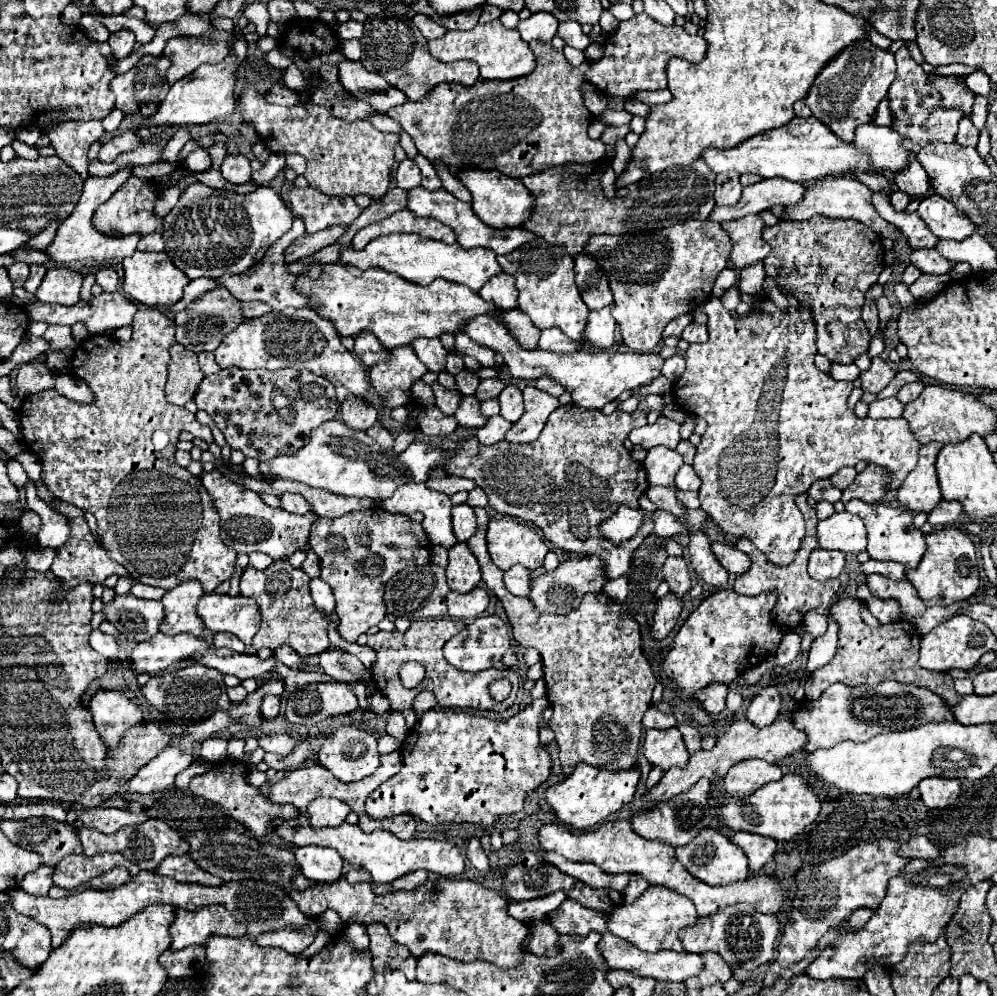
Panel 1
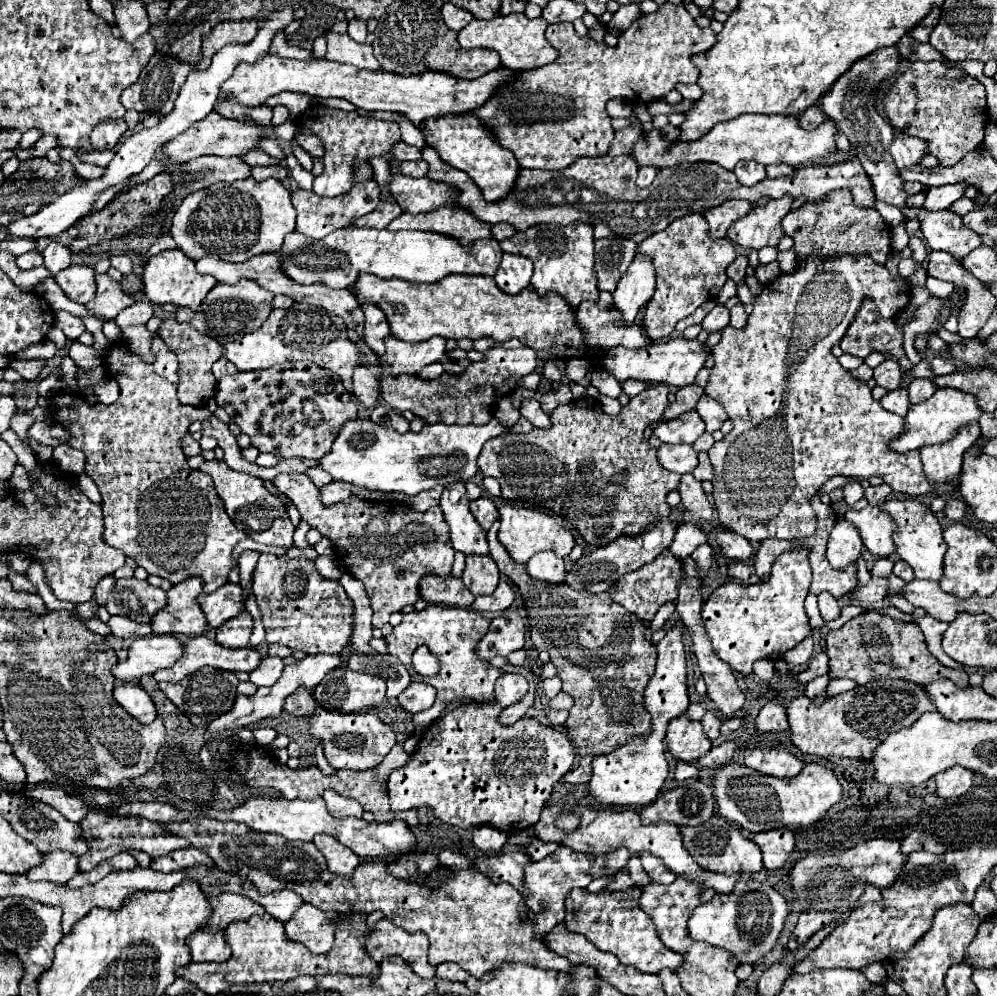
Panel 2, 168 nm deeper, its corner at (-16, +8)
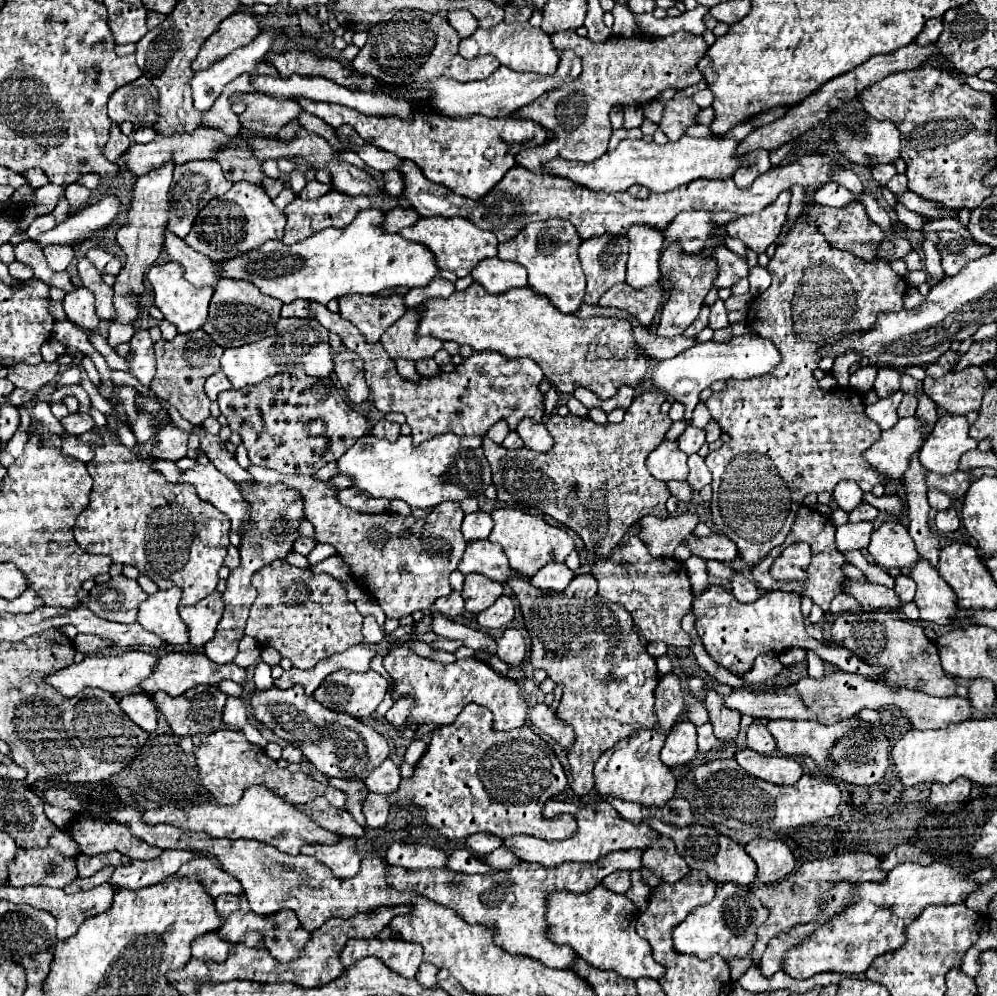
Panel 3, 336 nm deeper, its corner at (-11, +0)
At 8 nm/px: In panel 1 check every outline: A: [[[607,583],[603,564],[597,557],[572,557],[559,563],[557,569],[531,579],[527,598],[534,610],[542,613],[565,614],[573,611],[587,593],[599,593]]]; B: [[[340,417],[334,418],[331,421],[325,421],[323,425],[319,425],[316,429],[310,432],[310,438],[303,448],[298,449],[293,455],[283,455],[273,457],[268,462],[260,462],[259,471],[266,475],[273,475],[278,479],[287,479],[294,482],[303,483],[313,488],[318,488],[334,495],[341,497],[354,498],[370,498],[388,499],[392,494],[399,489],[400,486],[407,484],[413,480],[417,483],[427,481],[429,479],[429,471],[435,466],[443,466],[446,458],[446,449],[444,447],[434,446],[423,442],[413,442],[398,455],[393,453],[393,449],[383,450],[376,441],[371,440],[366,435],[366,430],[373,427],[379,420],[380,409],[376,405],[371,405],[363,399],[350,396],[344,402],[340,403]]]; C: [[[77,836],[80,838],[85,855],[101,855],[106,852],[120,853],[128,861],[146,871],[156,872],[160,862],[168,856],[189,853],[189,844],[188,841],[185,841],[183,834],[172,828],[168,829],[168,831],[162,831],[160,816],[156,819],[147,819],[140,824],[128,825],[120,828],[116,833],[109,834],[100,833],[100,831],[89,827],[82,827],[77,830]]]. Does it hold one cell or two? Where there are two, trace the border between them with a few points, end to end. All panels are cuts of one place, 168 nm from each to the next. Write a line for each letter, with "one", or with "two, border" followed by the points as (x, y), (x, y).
A: one
B: two, border (340, 417), (351, 428), (365, 431)
C: one

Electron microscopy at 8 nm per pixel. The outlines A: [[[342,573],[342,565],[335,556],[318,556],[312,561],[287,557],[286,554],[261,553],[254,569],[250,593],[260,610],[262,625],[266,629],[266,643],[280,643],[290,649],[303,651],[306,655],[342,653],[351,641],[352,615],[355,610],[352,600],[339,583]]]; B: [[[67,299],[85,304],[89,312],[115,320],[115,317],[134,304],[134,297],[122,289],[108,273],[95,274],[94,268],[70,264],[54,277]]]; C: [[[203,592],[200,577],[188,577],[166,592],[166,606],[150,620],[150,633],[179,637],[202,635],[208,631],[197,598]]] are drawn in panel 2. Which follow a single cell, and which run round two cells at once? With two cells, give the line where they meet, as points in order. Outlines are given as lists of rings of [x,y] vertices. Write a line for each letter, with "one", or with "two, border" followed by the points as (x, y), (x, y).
A: two, border (314, 561), (315, 568), (323, 576), (338, 581)
B: two, border (95, 274), (95, 293), (85, 304)
C: one

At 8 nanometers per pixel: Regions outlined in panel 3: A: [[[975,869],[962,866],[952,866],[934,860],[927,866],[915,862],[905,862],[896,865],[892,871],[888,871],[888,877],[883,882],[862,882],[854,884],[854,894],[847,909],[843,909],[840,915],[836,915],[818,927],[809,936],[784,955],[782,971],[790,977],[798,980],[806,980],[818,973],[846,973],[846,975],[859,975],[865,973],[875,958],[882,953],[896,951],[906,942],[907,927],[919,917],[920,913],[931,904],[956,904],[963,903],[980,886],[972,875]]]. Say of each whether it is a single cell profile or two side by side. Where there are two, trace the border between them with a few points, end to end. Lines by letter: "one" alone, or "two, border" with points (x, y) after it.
A: one

